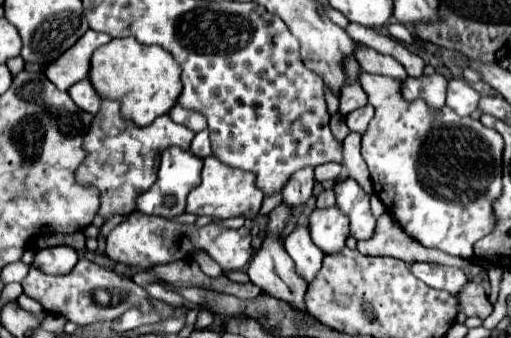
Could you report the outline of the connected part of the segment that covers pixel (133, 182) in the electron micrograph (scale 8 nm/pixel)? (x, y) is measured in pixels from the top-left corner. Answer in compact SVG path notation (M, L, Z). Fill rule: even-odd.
M106 99L84 139L88 155L76 171L76 179L82 185L100 189L100 215L104 219L110 219L116 213L132 213L136 197L148 191L156 181L156 161L160 151L172 145L188 149L192 137L194 133L188 127L174 123L170 115L160 115L148 127L138 127L132 121L122 119L120 101Z

